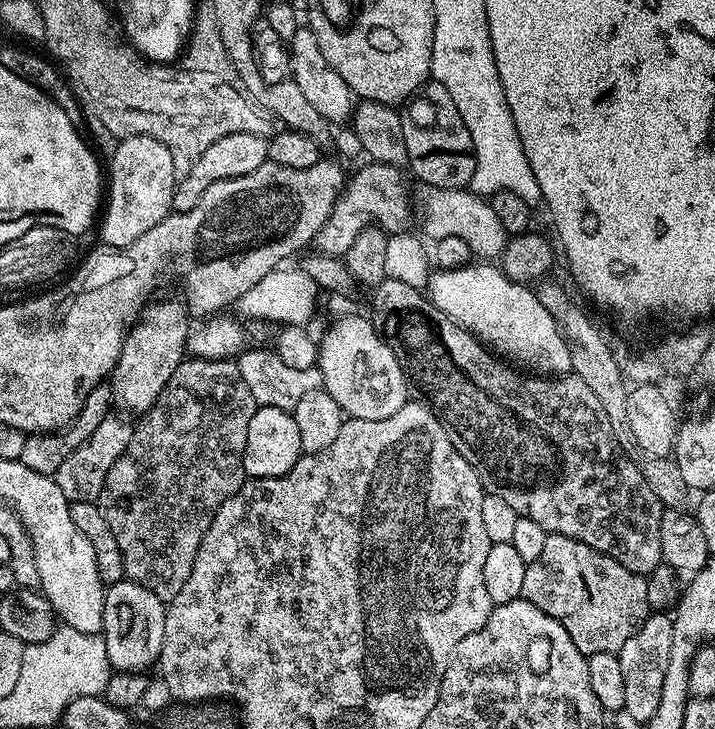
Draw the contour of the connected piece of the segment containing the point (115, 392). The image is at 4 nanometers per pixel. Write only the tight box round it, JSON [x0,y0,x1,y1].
[110,299,190,414]

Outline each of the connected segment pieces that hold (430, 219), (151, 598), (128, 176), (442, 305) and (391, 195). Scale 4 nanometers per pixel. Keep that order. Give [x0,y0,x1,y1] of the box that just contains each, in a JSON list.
[[418,186,510,262],[106,579,166,672],[100,136,178,248],[426,264,572,376],[314,162,414,257]]

